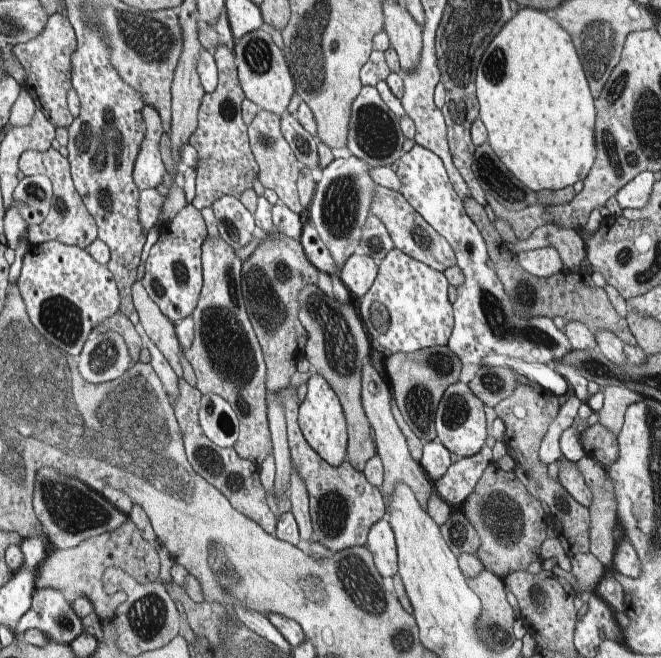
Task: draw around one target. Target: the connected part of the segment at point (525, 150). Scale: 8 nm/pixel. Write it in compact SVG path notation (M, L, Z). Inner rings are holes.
M521 7L516 17L511 18L497 34L497 37L490 42L485 50L485 56L481 58L481 65L478 66L478 76L475 81L477 87L477 100L480 106L480 120L484 123L488 132L488 144L496 152L496 156L502 156L502 162L508 166L508 170L520 182L524 182L534 192L545 190L558 190L573 186L578 180L586 180L588 173L592 172L597 160L597 146L594 146L594 100L592 100L592 88L589 86L589 78L586 74L581 56L577 50L572 36L554 18L548 17L544 11L530 7Z

